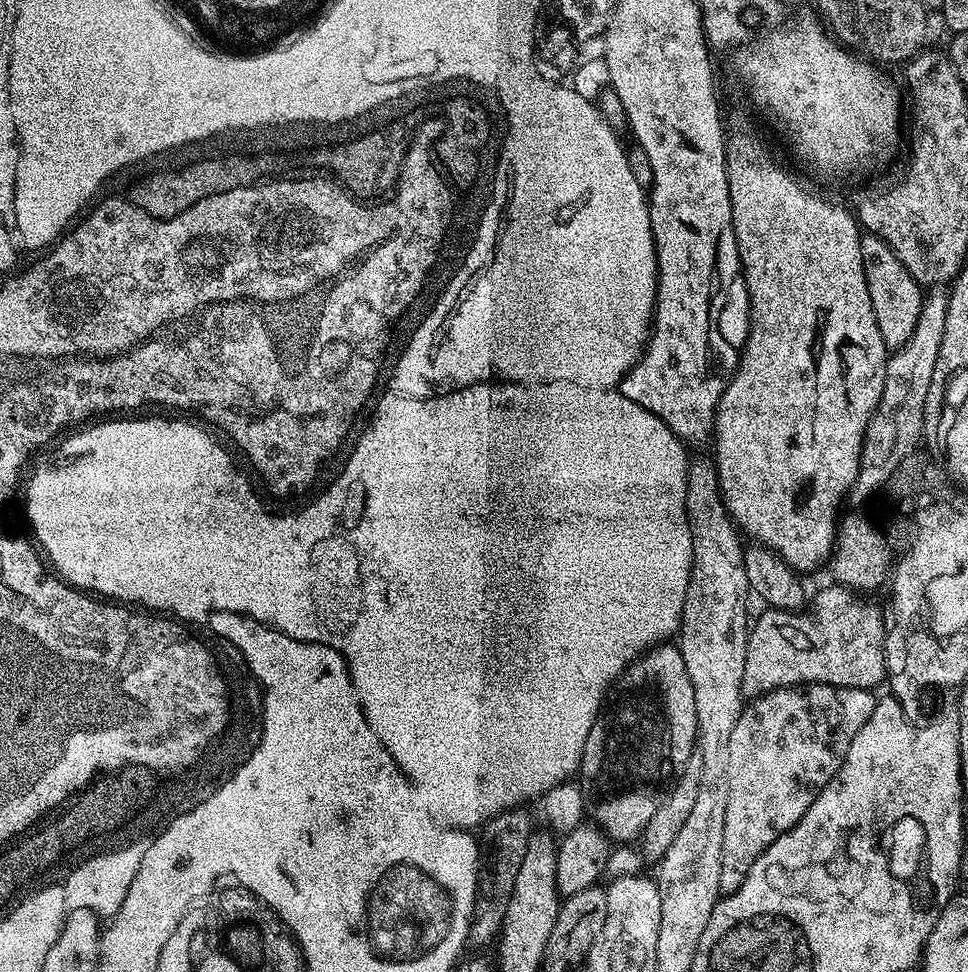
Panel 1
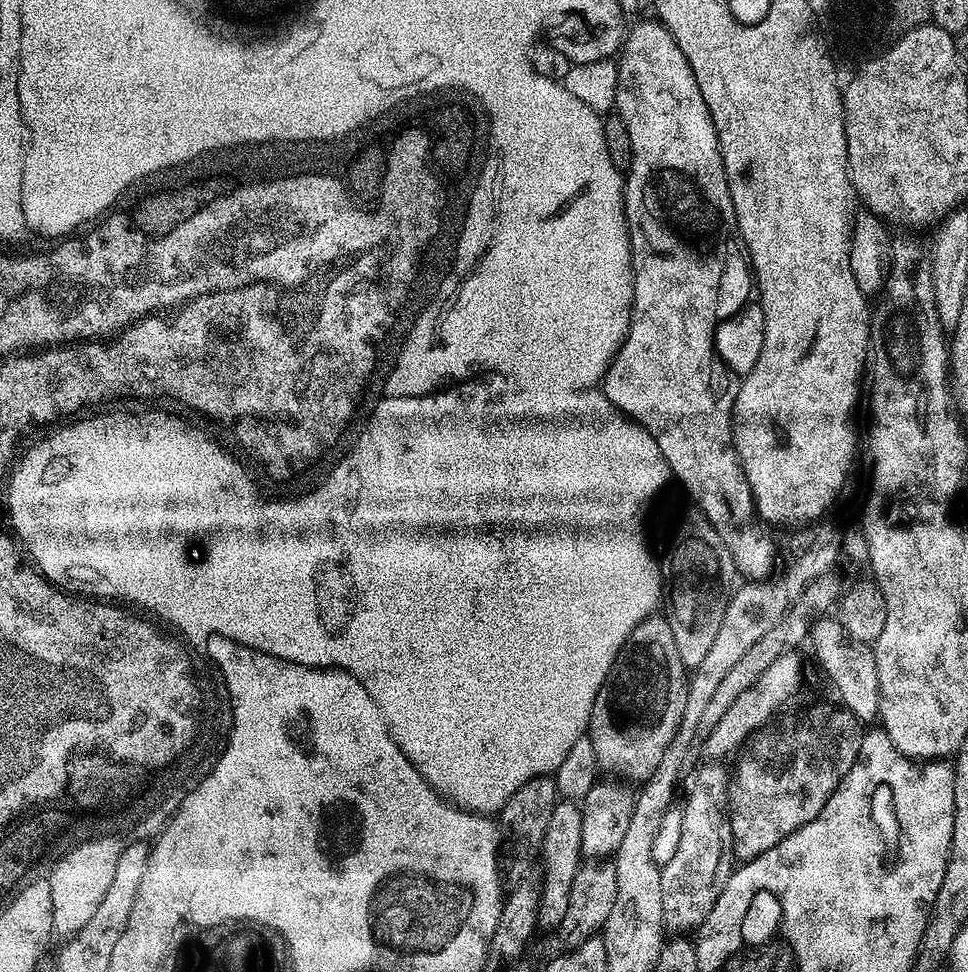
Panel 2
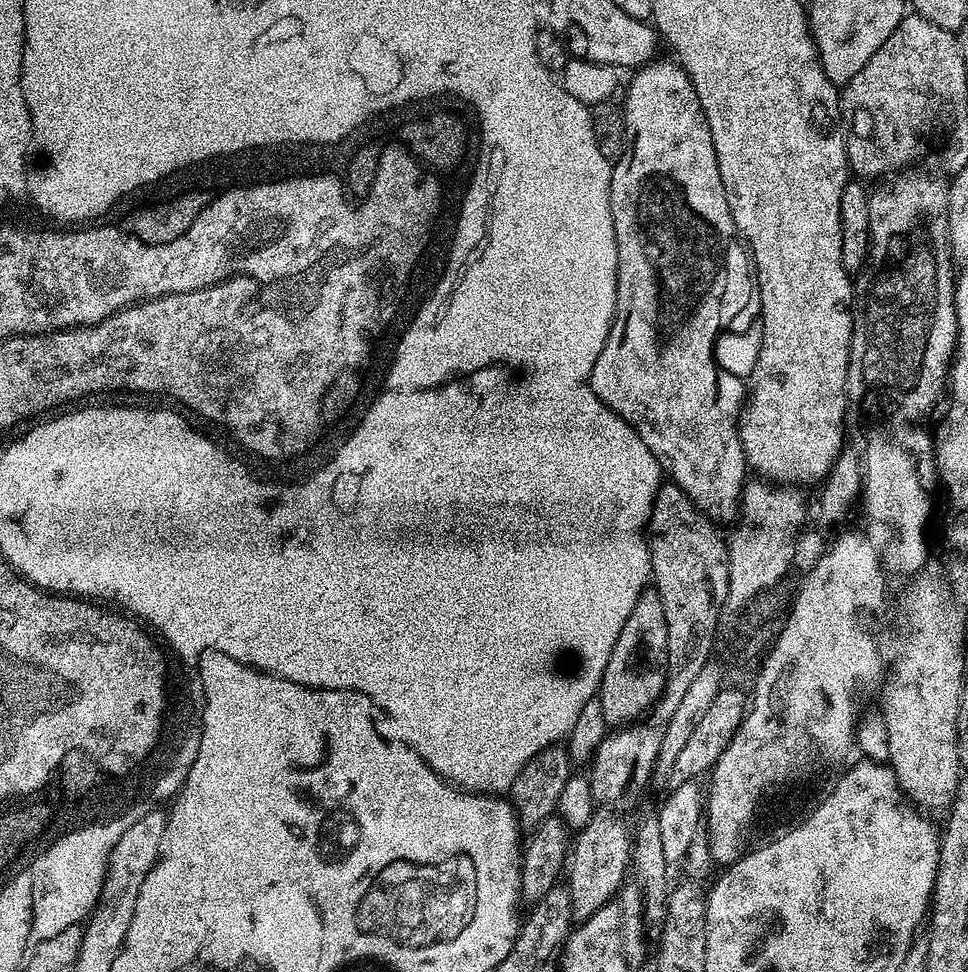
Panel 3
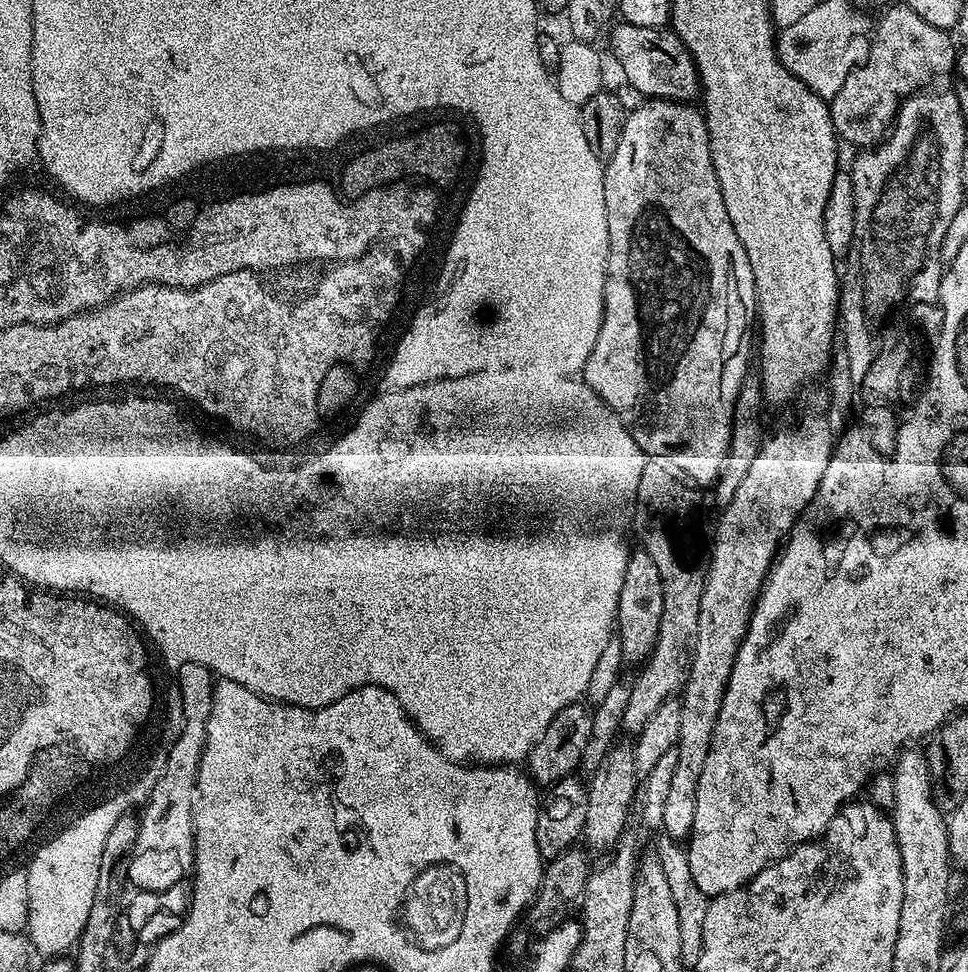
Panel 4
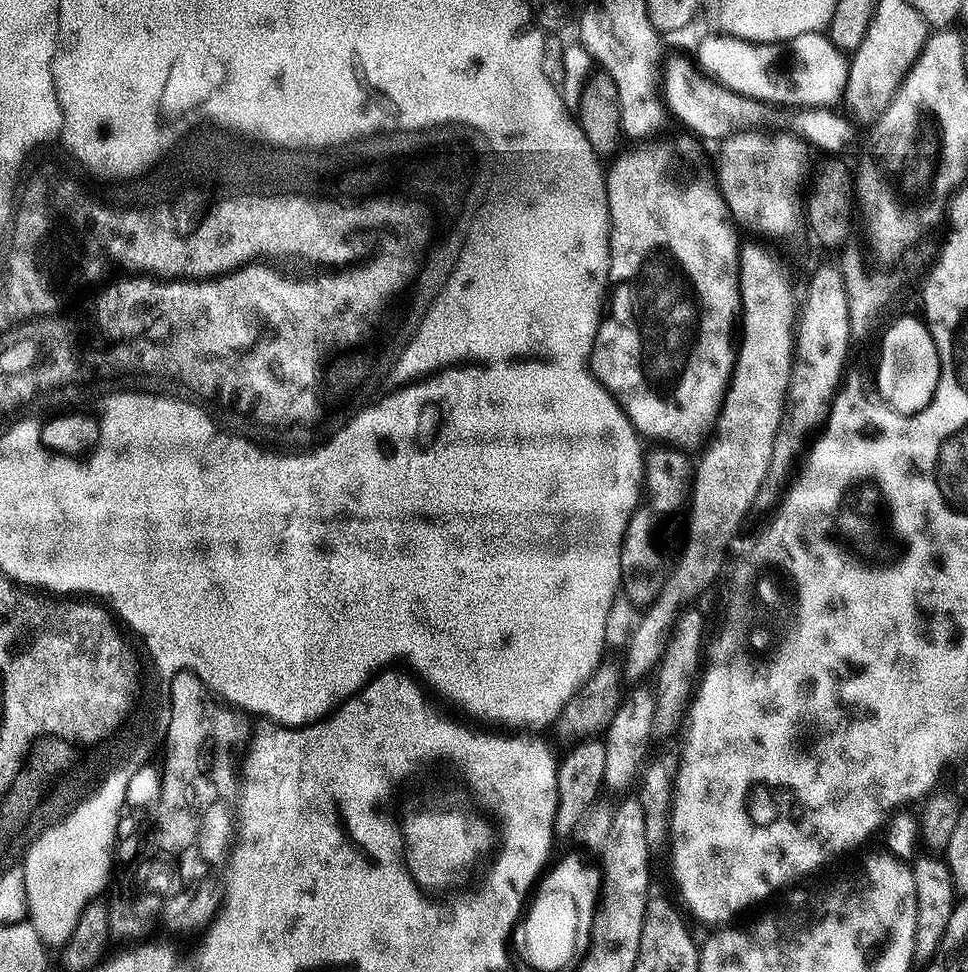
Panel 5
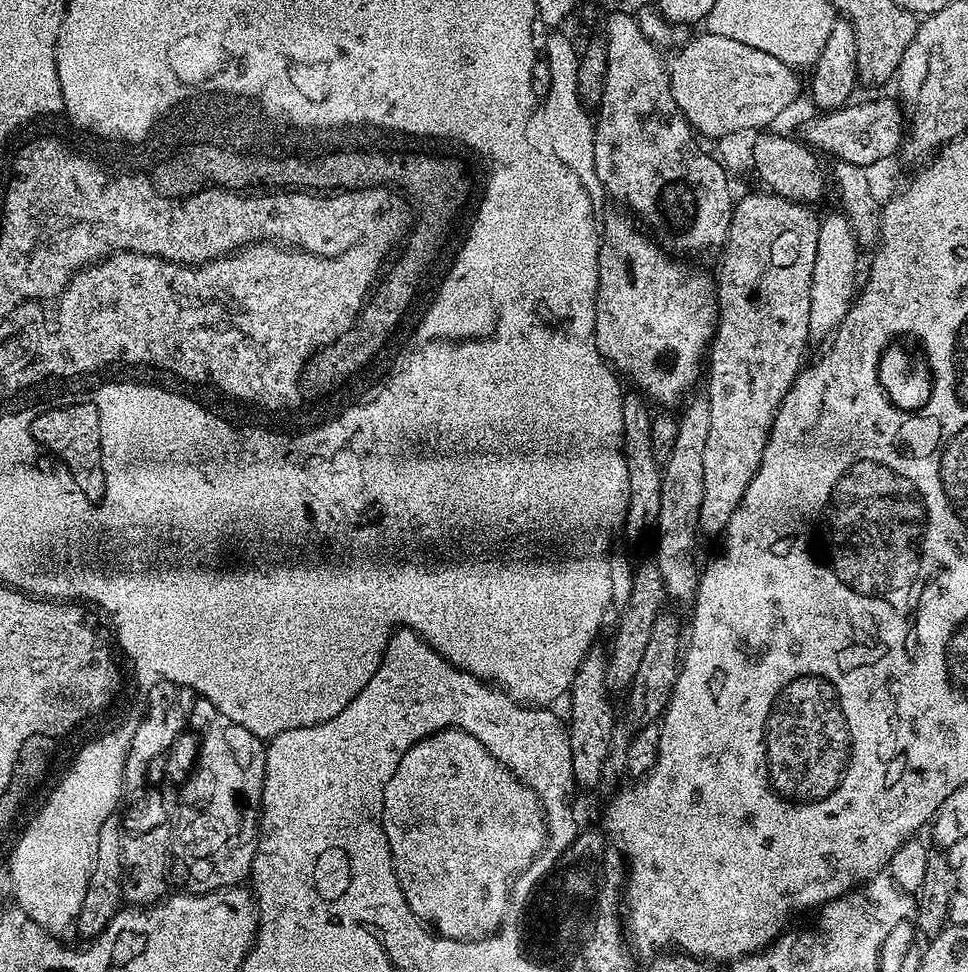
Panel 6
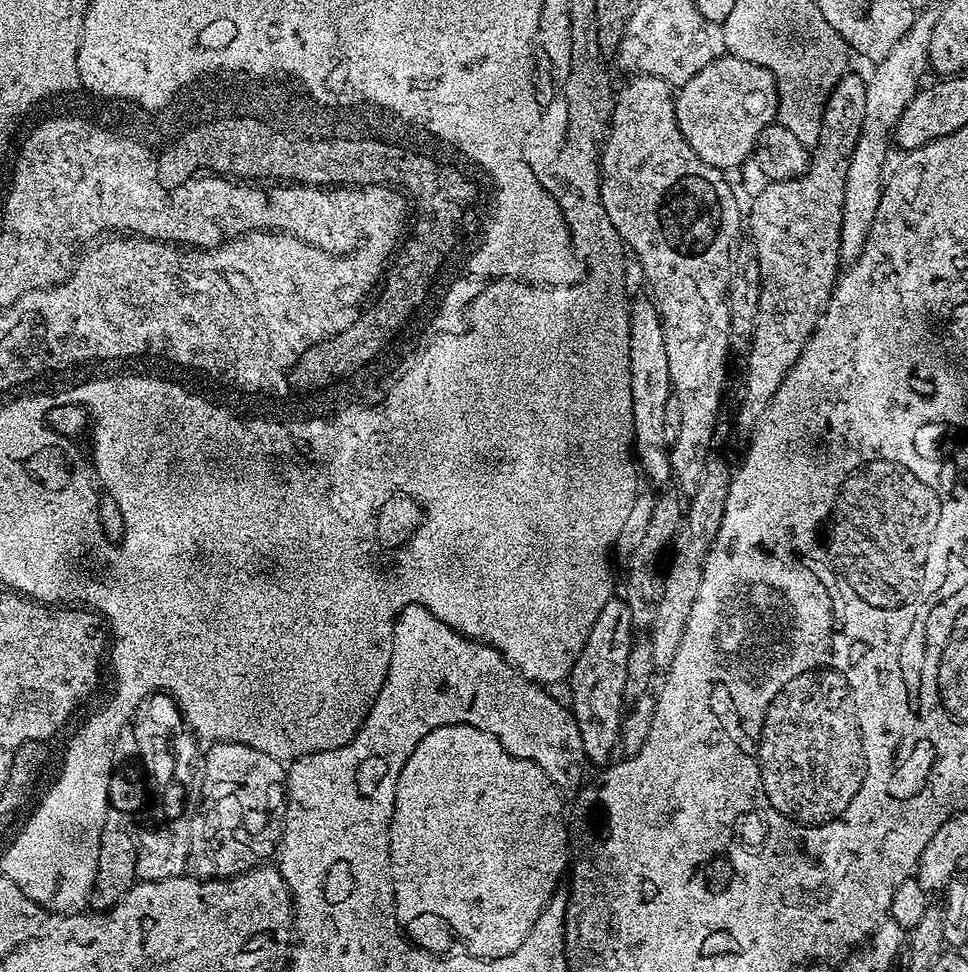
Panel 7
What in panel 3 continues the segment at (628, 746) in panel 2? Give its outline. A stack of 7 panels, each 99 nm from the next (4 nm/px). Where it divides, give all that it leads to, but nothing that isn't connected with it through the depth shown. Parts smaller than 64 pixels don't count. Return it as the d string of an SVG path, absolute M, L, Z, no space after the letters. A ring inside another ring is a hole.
M646 590L638 598L638 602L634 602L634 610L630 610L630 618L626 618L626 622L622 626L622 630L618 634L618 642L614 642L614 650L610 654L610 662L606 662L606 670L604 671L604 677L602 682L598 686L598 696L599 699L604 701L602 704L602 714L604 715L604 720L608 726L627 726L633 722L639 721L641 719L640 712L647 713L651 709L652 705L655 704L658 697L664 695L664 683L668 677L668 655L666 654L666 618L664 617L664 611L662 610L662 602L660 601L660 596L654 590ZM609 700L617 700L618 703L624 704L636 704L636 708L624 708L621 712L616 712L614 705L609 704Z

